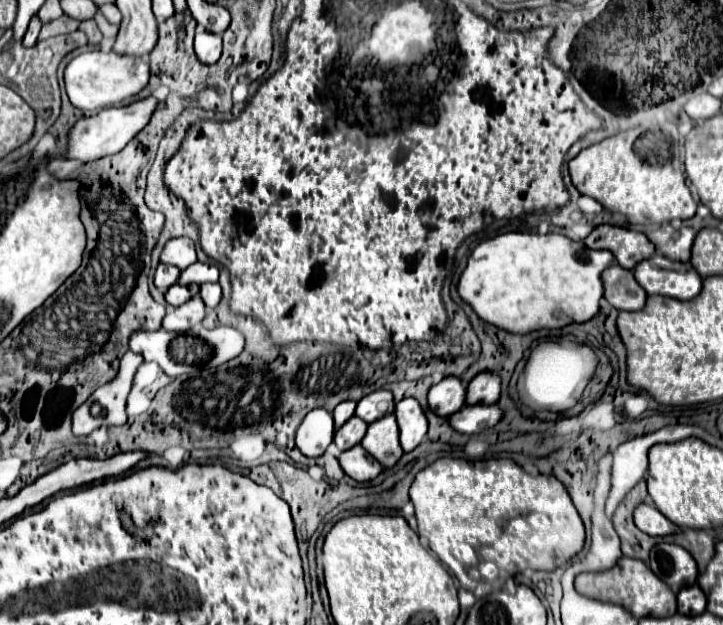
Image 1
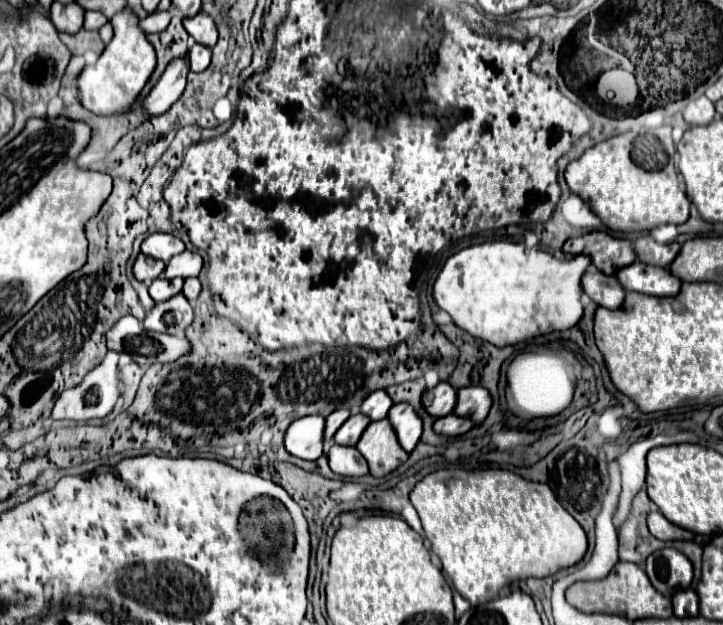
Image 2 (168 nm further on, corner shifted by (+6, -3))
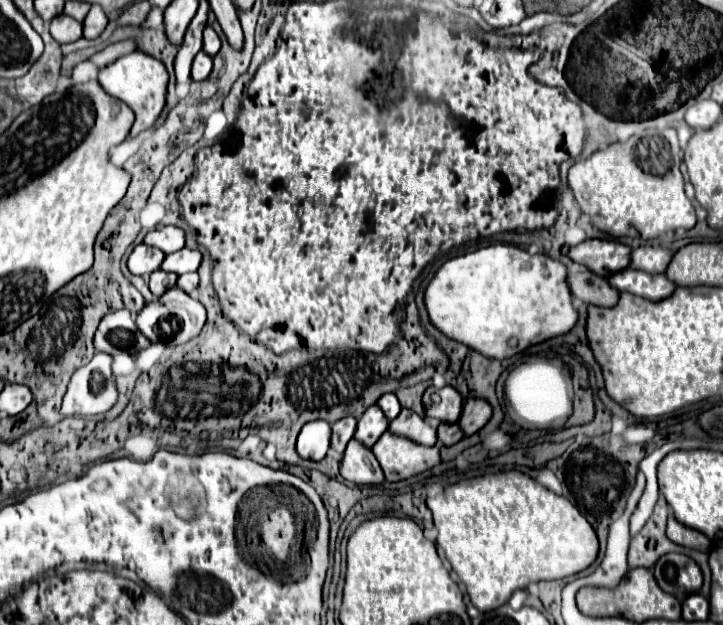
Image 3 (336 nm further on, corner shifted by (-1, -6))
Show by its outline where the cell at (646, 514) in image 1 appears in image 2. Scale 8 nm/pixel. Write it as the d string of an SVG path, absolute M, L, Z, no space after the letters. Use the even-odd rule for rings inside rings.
M651 511L649 517L647 517L647 525L649 525L649 531L661 539L661 541L677 541L677 539L685 539L685 541L691 541L695 535L683 527L677 527L673 525L671 521L667 521L659 511Z

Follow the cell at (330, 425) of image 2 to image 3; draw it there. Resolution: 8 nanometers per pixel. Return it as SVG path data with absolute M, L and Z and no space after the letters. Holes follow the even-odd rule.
M346 416L346 418L338 420L332 426L332 450L342 454L348 440L354 436L354 430L356 430L356 418L354 416Z

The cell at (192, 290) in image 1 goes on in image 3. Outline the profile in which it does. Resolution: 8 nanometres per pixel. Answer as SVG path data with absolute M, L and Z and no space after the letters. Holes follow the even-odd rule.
M156 270L156 272L150 274L150 282L148 282L150 292L154 296L162 296L168 288L176 285L177 279L178 275L174 273L166 274L164 270Z

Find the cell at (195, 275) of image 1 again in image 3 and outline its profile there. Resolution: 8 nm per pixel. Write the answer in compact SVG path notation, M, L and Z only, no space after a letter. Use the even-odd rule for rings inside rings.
M182 248L182 250L166 256L166 260L162 262L162 270L174 272L174 274L180 276L180 274L186 274L186 272L196 272L200 268L200 262L202 262L202 254L198 250Z

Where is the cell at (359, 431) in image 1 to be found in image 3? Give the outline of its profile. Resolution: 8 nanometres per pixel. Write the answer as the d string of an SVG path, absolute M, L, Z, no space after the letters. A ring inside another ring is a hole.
M372 406L368 408L362 418L358 420L358 426L356 426L356 432L354 432L354 438L364 444L366 448L370 448L380 436L382 432L388 428L388 420L384 416L384 412L380 412L378 406Z

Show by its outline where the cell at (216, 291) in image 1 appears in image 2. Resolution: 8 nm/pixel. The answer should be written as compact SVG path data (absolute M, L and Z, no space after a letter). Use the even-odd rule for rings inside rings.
M189 277L189 279L185 279L185 283L183 283L183 291L181 291L191 303L197 299L197 295L201 293L201 283L199 283L199 279L197 277Z

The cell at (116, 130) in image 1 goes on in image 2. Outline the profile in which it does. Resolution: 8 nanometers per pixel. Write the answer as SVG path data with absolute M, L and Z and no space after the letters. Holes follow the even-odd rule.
M177 57L167 65L159 83L153 87L153 91L145 99L145 107L149 115L165 113L181 97L187 83L187 73L189 73L187 57Z

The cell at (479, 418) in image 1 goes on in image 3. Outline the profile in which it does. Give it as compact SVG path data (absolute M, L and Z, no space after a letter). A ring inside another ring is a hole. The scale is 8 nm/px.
M440 424L438 426L438 442L444 446L452 446L464 438L464 432L458 424Z

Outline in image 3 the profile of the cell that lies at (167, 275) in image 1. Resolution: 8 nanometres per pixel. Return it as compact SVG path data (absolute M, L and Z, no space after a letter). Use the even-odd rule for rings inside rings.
M140 244L134 248L134 252L128 258L128 270L136 276L150 276L152 272L156 272L162 266L164 258L166 258L166 254L160 252L158 248Z

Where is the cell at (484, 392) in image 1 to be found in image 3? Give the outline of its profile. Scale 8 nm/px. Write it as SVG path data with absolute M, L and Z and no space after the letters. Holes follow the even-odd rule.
M468 398L462 408L462 416L460 416L458 424L460 424L460 428L464 428L466 436L472 436L478 430L482 430L490 418L492 418L492 406L486 400Z

